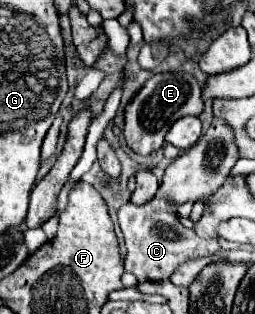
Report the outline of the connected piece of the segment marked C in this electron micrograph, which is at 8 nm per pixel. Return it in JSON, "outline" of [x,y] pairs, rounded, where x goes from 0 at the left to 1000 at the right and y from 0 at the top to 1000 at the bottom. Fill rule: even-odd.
{"outline":[[[835,373],[827,404],[796,424],[780,455],[733,475],[647,538],[639,583],[600,640],[569,653],[522,653],[506,640],[467,666],[459,691],[498,787],[490,812],[498,869],[522,869],[545,889],[545,901],[647,895],[694,857],[694,844],[765,818],[804,818],[859,793],[843,768],[804,768],[773,755],[757,729],[725,729],[718,717],[702,717],[686,653],[710,653],[725,640],[773,640],[780,627],[851,608],[875,589],[898,545],[914,538],[914,525],[929,519],[929,506],[937,500],[929,500],[929,462],[914,462],[914,411],[898,411],[898,398],[867,385],[867,373]]]}

